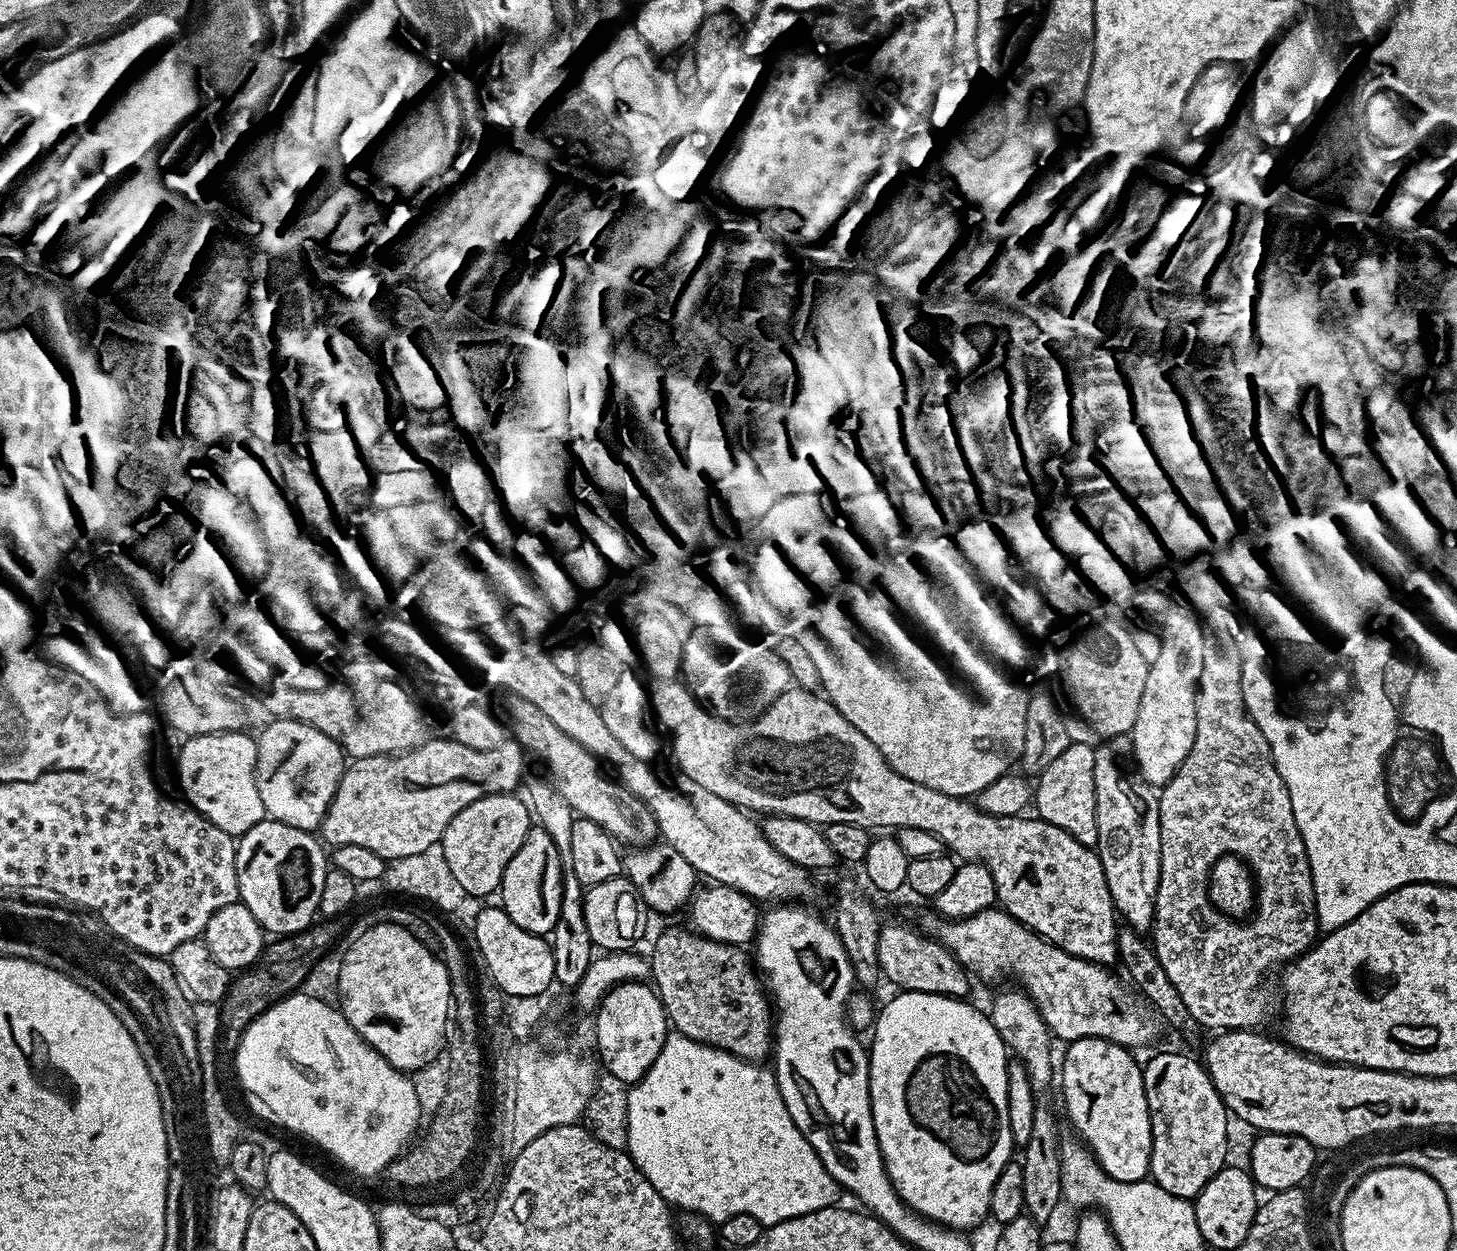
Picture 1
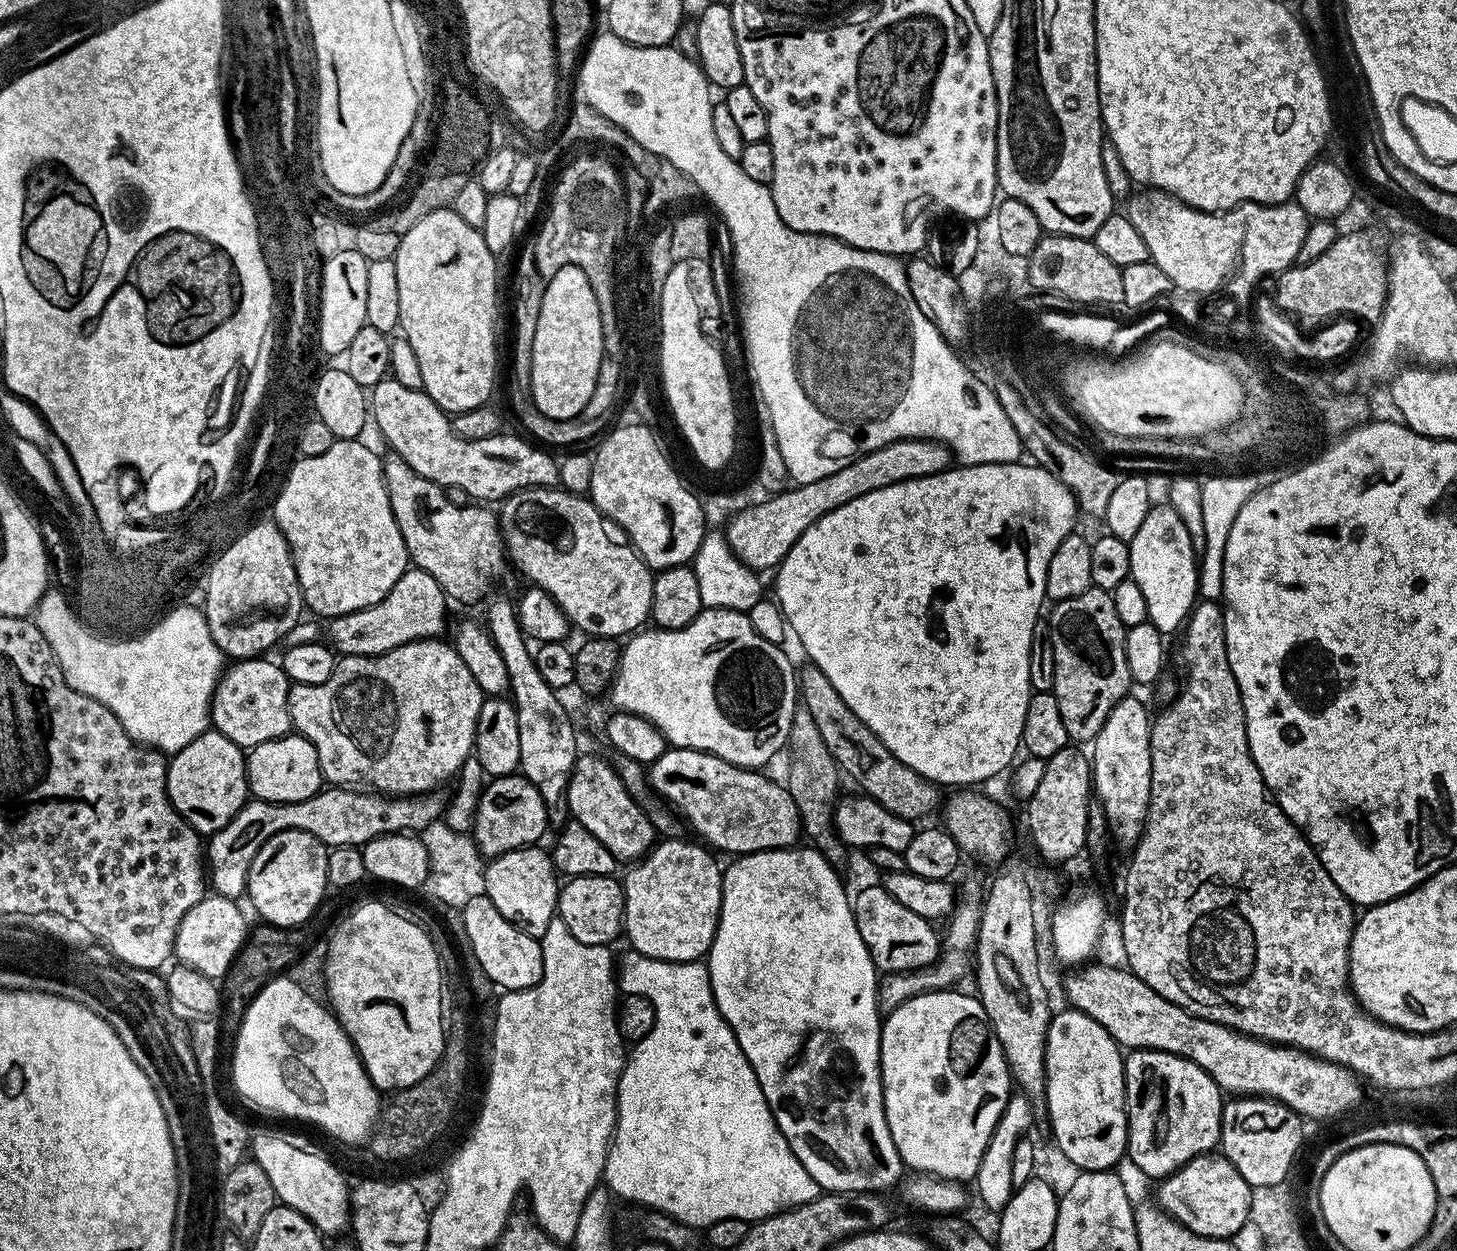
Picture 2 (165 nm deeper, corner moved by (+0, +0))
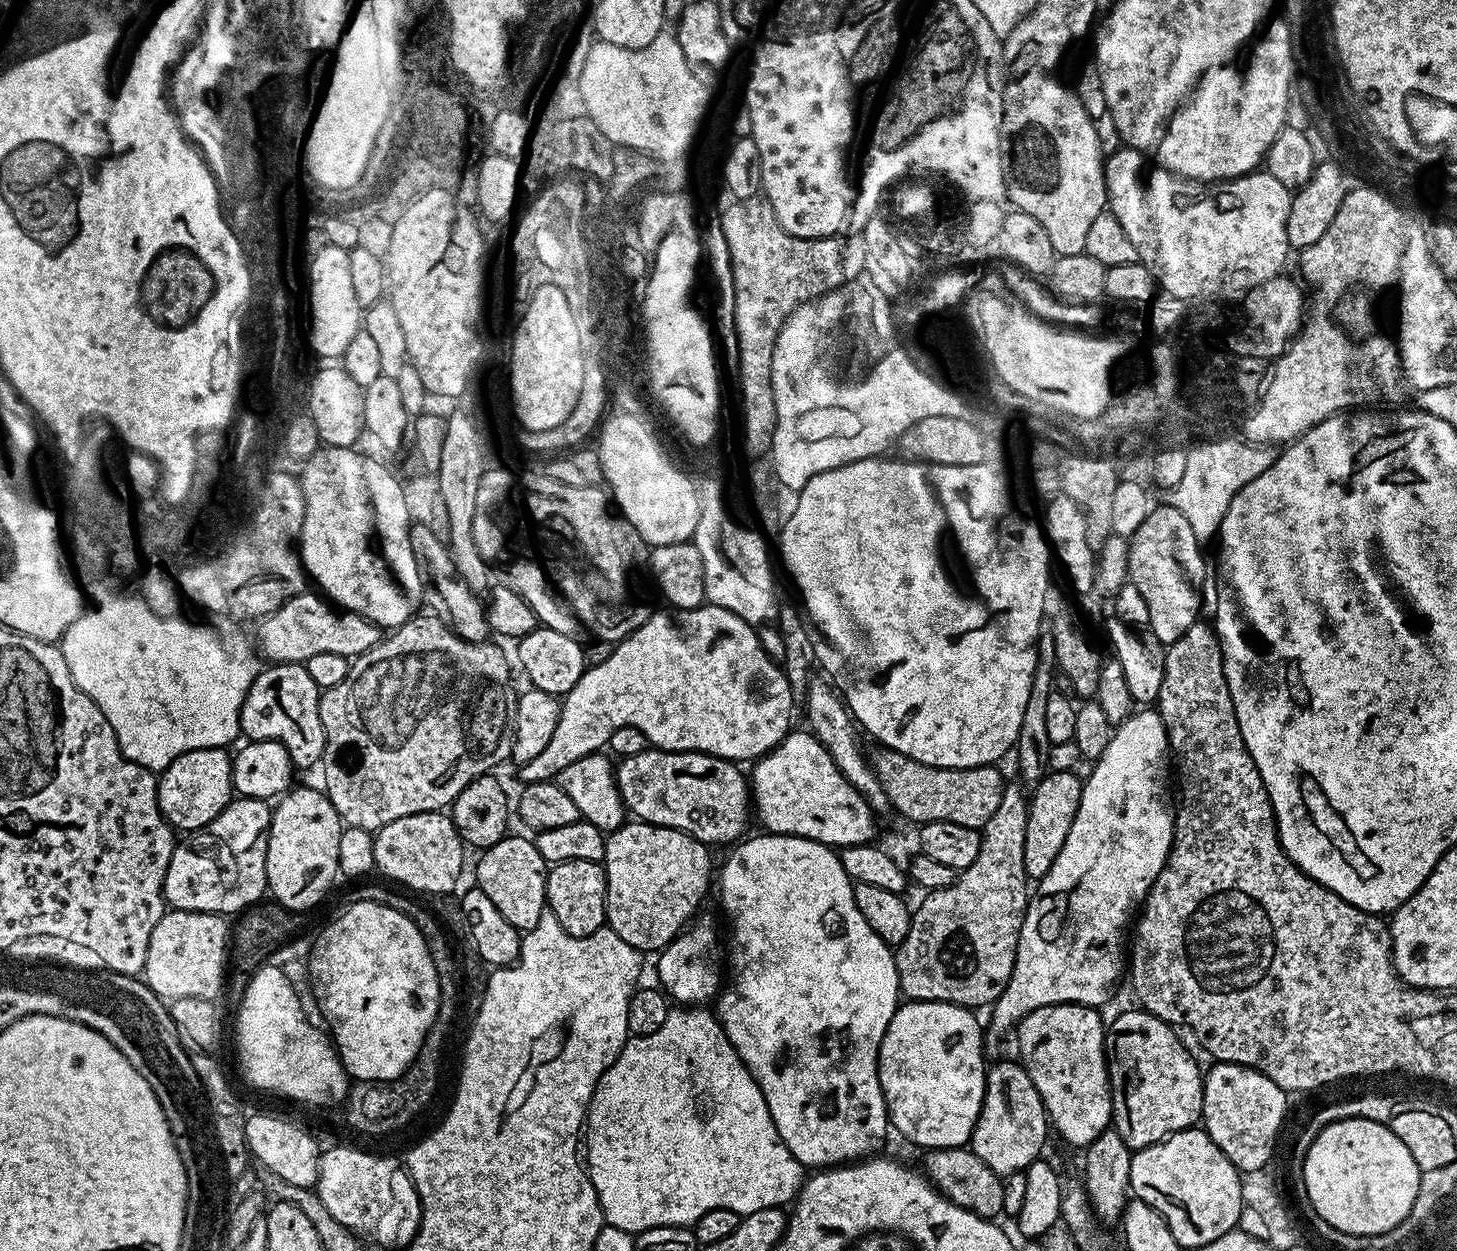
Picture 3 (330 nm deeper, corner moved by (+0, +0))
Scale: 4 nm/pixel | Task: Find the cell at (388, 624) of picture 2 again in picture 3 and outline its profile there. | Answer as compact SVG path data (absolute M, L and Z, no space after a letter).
M305 590L290 597L281 608L259 621L256 640L260 643L261 657L264 655L268 662L277 664L304 664L314 658L314 654L342 654L355 658L380 643L381 629L365 616L337 610L327 599L311 596L310 592Z

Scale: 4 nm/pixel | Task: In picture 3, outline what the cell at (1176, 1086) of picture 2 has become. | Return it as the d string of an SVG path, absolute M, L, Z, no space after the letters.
M1135 1010L1136 1012L1124 1012L1121 1016L1116 1016L1106 1028L1106 1059L1108 1062L1108 1087L1112 1090L1112 1124L1114 1130L1122 1138L1122 1142L1126 1142L1126 1146L1130 1149L1145 1148L1146 1146L1154 1146L1158 1142L1162 1142L1167 1136L1173 1136L1175 1132L1181 1132L1187 1128L1199 1125L1202 1120L1204 1110L1204 1076L1202 1068L1196 1065L1196 1060L1190 1053L1184 1049L1182 1041L1176 1037L1177 1029L1171 1024L1167 1024L1164 1020L1160 1020L1153 1012L1145 1012L1143 1010Z

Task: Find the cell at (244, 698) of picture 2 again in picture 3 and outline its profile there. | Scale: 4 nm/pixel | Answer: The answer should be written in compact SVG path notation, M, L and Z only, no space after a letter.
M273 663L268 669L257 671L248 693L240 706L240 730L249 741L276 740L283 744L288 751L288 757L297 769L308 768L311 764L319 765L324 755L324 731L320 725L318 705L322 689L308 677L308 670L304 664Z

